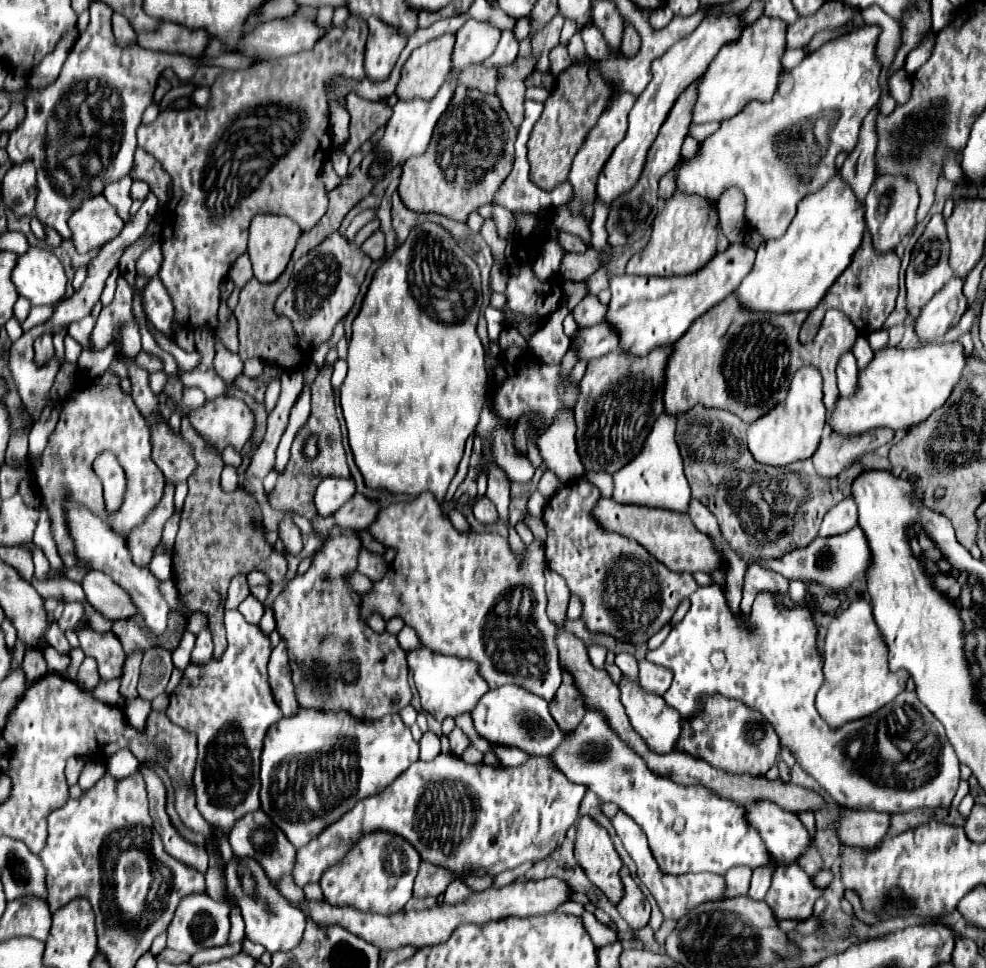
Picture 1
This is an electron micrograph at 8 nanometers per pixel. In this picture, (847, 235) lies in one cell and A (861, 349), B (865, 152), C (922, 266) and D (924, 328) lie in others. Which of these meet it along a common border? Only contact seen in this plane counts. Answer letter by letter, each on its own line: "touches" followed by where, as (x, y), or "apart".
A: apart
B: touches (850, 189)
C: apart
D: apart

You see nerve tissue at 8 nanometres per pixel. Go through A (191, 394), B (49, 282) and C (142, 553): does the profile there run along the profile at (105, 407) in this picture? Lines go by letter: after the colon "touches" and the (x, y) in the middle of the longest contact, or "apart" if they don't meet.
A: apart
B: apart
C: touches (149, 515)

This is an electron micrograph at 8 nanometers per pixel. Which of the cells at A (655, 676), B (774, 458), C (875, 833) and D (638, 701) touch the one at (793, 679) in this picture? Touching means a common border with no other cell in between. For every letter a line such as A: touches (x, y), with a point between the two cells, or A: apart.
A: touches (664, 667)
B: apart
C: touches (871, 809)
D: touches (672, 707)

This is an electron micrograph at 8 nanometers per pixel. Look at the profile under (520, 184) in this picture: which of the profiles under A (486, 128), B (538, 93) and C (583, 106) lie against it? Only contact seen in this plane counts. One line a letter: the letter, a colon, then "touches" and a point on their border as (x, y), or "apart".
A: touches (511, 167)
B: touches (535, 101)
C: touches (527, 158)

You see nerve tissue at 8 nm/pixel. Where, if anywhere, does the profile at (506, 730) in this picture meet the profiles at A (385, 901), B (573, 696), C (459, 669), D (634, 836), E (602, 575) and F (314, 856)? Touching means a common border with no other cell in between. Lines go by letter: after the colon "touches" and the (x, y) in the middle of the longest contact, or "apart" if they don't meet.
A: apart
B: touches (554, 719)
C: touches (478, 700)
D: apart
E: apart
F: touches (538, 754)

